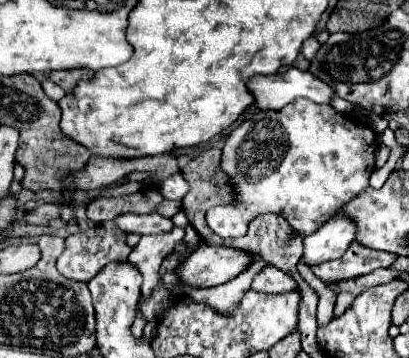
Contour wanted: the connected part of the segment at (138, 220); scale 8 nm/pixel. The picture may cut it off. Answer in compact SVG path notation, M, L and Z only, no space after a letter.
M151 213L151 215L119 215L115 219L115 223L127 231L127 233L167 233L173 229L173 221L167 217L161 217L159 213Z

